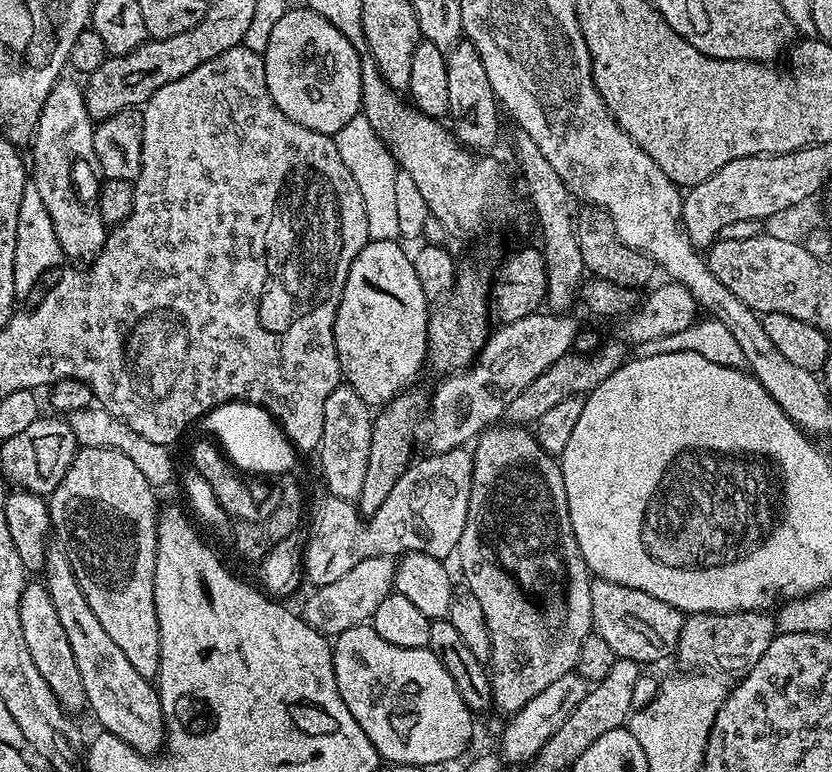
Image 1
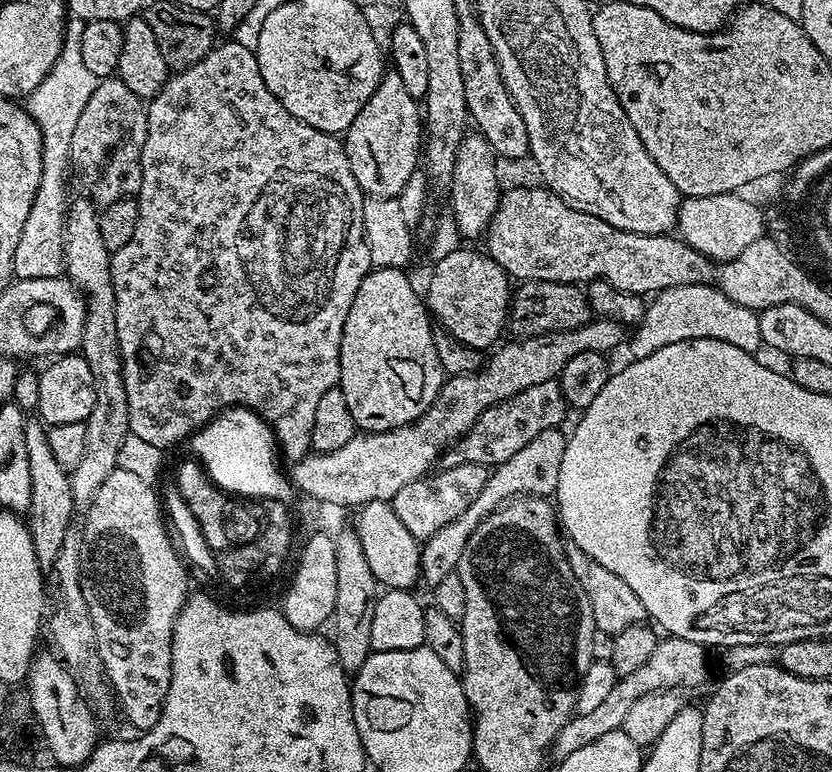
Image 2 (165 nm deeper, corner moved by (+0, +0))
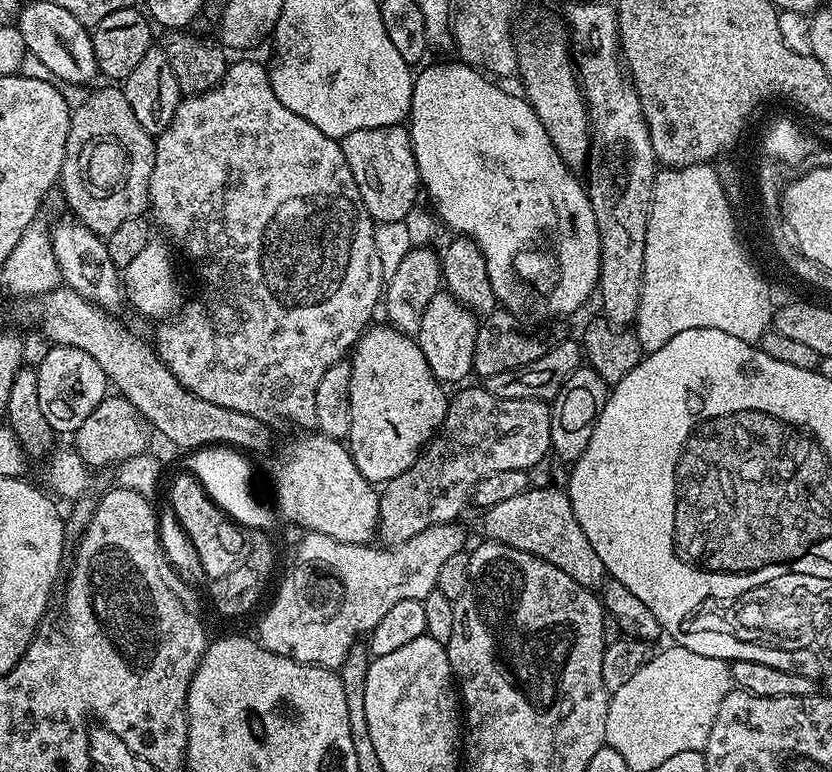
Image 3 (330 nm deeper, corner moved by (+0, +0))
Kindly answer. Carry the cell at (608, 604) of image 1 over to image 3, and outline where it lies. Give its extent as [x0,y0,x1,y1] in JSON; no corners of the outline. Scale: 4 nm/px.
[483,486,606,590]

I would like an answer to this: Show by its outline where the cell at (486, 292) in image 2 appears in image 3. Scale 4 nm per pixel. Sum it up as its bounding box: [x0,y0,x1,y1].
[414,291,480,386]

